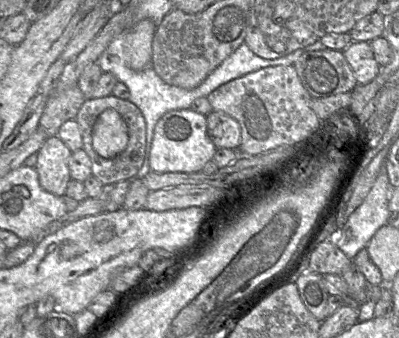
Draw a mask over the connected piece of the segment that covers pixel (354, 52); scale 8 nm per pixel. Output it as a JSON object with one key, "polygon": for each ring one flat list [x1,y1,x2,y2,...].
{"polygon":[[352,41,343,50,343,54,354,73,357,85,371,82,380,73,382,67,374,57,370,42]]}

